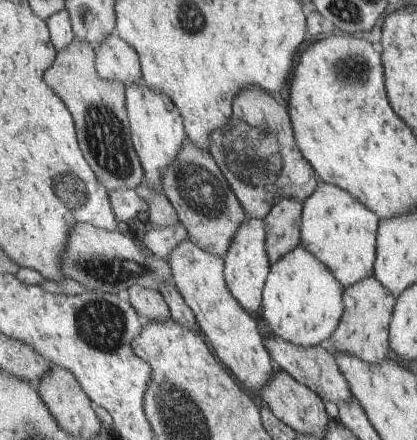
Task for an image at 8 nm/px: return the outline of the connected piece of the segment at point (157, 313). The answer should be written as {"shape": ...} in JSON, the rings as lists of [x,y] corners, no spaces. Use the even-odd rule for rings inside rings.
{"shape":[[[132,286],[129,301],[145,321],[167,320],[172,318],[171,309],[162,292],[146,286]]]}

